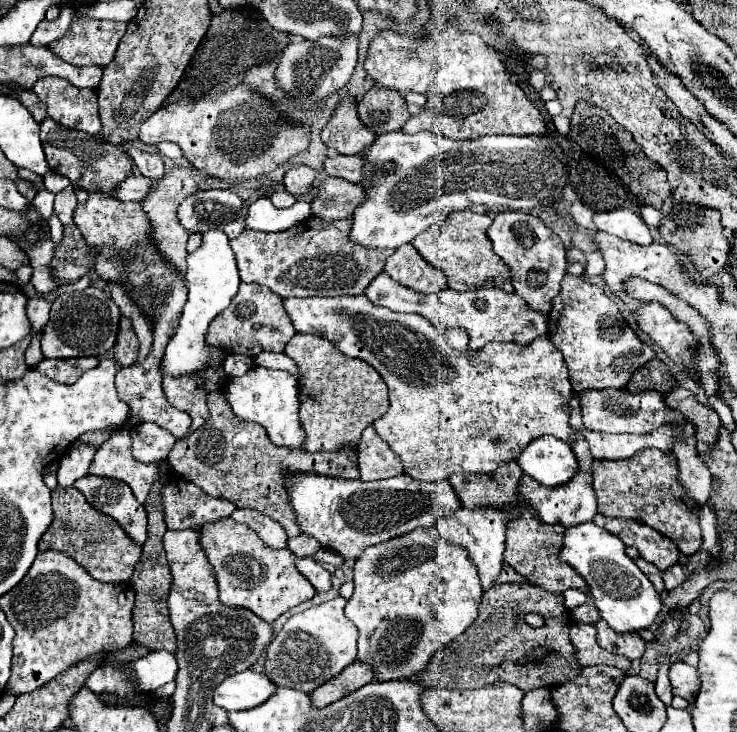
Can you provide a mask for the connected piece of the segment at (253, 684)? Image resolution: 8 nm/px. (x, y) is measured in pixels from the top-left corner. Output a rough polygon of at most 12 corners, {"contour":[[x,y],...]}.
{"contour":[[255,670],[227,676],[213,692],[223,710],[263,704],[277,686]]}

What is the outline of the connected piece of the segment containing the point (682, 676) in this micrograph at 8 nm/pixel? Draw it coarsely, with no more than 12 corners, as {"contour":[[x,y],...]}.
{"contour":[[685,662],[669,668],[673,696],[695,700],[699,680],[695,668]]}

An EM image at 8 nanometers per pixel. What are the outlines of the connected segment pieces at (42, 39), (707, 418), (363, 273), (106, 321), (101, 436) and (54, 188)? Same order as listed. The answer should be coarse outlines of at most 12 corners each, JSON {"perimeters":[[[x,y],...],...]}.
{"perimeters":[[[63,6],[53,22],[43,20],[33,46],[49,46],[69,30],[73,8]],[[665,400],[697,426],[697,452],[707,454],[721,424],[717,412],[697,400]],[[353,216],[231,240],[241,282],[281,298],[363,294],[393,248]],[[103,290],[61,294],[45,358],[103,356],[121,312]],[[113,430],[103,432],[87,432],[79,440],[81,442],[97,444],[111,436]],[[53,171],[43,176],[45,189],[54,194],[70,185],[67,177]]]}

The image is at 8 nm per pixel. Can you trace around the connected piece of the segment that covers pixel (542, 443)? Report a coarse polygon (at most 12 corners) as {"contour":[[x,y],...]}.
{"contour":[[555,436],[534,439],[517,458],[545,486],[571,480],[573,450]]}

